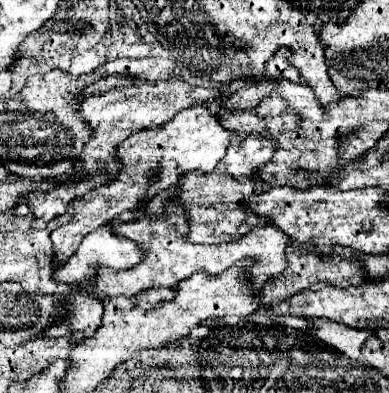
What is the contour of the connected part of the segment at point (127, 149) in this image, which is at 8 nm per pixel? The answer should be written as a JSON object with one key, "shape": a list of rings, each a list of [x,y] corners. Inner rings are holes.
{"shape":[[[205,104],[191,106],[187,110],[181,110],[171,122],[161,124],[157,128],[141,130],[133,136],[129,136],[125,142],[119,146],[119,156],[121,156],[121,172],[119,178],[109,180],[103,186],[97,186],[89,190],[85,196],[79,196],[73,200],[73,218],[71,222],[59,226],[57,230],[51,232],[53,240],[53,266],[61,268],[65,260],[77,250],[81,244],[81,238],[89,234],[91,230],[99,228],[101,224],[113,220],[117,214],[131,210],[137,202],[141,200],[151,200],[157,192],[163,188],[169,188],[179,182],[179,178],[191,170],[201,170],[201,172],[213,172],[213,168],[219,164],[219,160],[225,156],[227,146],[231,144],[235,132],[229,132],[227,128],[221,126],[217,116],[205,108]],[[157,172],[157,178],[149,178],[149,174]]]}

